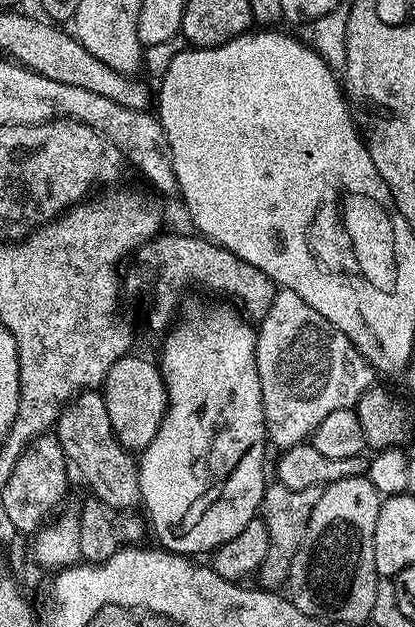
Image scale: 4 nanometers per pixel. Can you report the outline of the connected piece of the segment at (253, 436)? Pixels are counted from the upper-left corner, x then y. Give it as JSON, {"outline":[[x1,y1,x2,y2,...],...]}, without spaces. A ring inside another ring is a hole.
{"outline":[[221,305,225,306,195,307,181,323,178,321,164,335,166,338,165,343,161,346,159,365,161,367,161,375,165,381,165,391,169,397,169,403,165,409,163,420,159,424,159,432,155,432,155,440,151,440,151,444,147,444,147,448,140,451,139,454,137,471,139,472,141,502,143,507,145,506,146,512,149,513,147,522,151,527,152,533,153,530,157,533,157,538,161,541,158,543,164,549,172,552,172,554,184,554,186,556,201,556,197,554,212,555,214,550,218,550,220,546,227,544,227,540,232,540,235,536,239,536,239,532,243,532,243,527,251,524,251,520,258,517,261,502,265,499,265,488,267,485,267,479,265,479,265,446,267,447,267,435,265,432,265,417,263,416,263,394,259,388,259,370,255,364,257,332,252,325,248,326,250,323,232,305]]}

